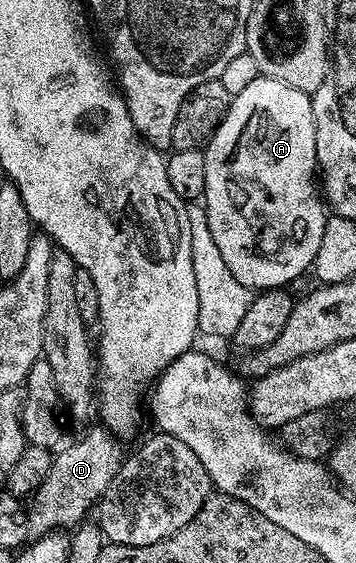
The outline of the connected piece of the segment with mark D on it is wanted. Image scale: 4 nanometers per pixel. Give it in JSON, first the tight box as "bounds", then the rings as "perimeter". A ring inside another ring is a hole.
{"bounds":[27,425,125,537],"perimeter":[[[96,425],[95,428],[92,429],[92,431],[87,431],[84,433],[83,436],[80,437],[79,440],[76,441],[76,443],[71,443],[68,445],[68,447],[63,447],[60,449],[59,452],[55,455],[55,460],[51,463],[51,468],[47,471],[47,476],[43,479],[43,484],[40,485],[39,488],[35,491],[35,496],[32,497],[32,499],[29,499],[29,506],[27,509],[27,512],[29,513],[29,529],[31,530],[32,536],[38,537],[41,535],[50,535],[52,533],[58,532],[60,529],[67,529],[63,527],[71,527],[74,525],[74,523],[79,523],[82,521],[83,518],[87,515],[87,510],[94,508],[96,504],[102,500],[103,495],[107,491],[107,486],[111,484],[113,481],[113,477],[117,477],[117,473],[120,469],[123,467],[123,460],[125,458],[125,450],[123,451],[123,447],[121,444],[118,443],[117,440],[114,439],[112,432],[108,430],[108,428],[102,426],[102,425]]]}

